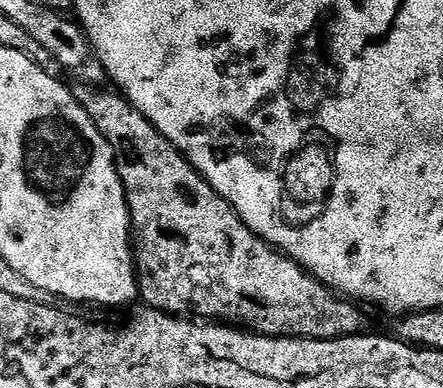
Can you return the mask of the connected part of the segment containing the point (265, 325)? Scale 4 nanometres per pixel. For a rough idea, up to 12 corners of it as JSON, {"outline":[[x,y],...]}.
{"outline":[[119,92],[116,154],[147,308],[267,337],[363,330]]}

